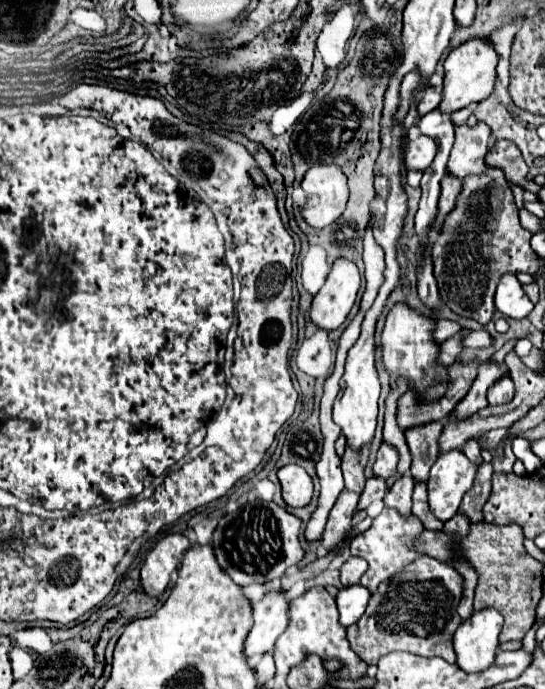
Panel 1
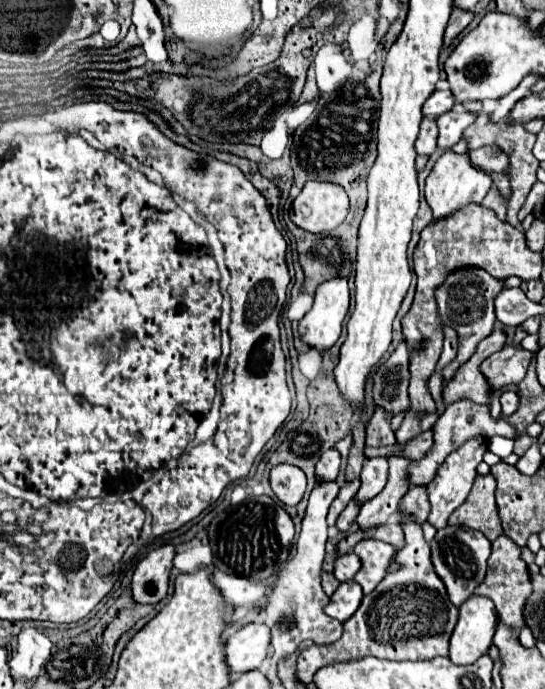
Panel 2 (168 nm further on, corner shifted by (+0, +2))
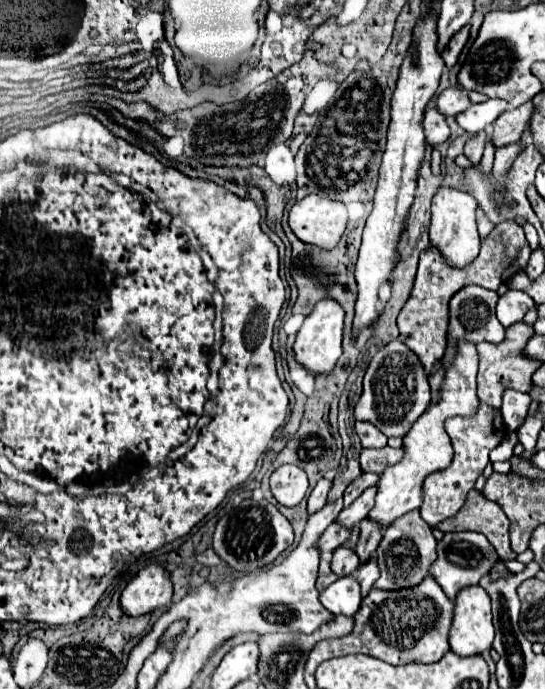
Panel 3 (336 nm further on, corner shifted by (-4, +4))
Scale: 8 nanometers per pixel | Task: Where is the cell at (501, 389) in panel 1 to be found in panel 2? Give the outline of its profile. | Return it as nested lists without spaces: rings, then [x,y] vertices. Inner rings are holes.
[[[507,389],[501,393],[501,407],[503,407],[503,415],[513,415],[519,409],[519,395],[513,389]]]

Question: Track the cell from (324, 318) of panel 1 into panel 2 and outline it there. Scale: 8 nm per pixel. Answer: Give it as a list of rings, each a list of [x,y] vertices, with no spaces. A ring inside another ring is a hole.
[[[331,279],[321,283],[315,291],[315,303],[311,311],[299,321],[299,337],[307,347],[319,353],[331,349],[343,329],[345,315],[349,311],[349,283],[347,279]]]

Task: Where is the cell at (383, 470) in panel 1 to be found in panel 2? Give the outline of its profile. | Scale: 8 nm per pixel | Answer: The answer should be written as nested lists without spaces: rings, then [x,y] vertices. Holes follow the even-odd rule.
[[[383,457],[367,459],[365,469],[361,471],[361,489],[357,491],[355,501],[359,505],[363,505],[369,499],[373,499],[375,495],[379,495],[387,483],[387,473],[389,473],[387,459],[383,459]]]

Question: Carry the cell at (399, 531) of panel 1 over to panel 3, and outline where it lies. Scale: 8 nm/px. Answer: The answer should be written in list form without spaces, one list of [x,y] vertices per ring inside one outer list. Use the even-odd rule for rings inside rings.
[[[373,555],[367,563],[363,563],[363,565],[357,569],[357,581],[359,581],[359,585],[361,585],[361,595],[363,595],[363,597],[371,591],[371,587],[375,585],[377,579],[379,579],[379,567],[377,567],[377,559],[375,559],[375,555]]]

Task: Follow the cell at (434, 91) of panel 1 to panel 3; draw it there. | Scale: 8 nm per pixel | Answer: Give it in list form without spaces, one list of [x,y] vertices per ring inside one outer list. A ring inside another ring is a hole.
[[[449,87],[437,97],[437,109],[445,117],[447,115],[455,117],[457,113],[465,111],[467,107],[469,107],[469,97],[467,97],[467,91],[461,87]]]

